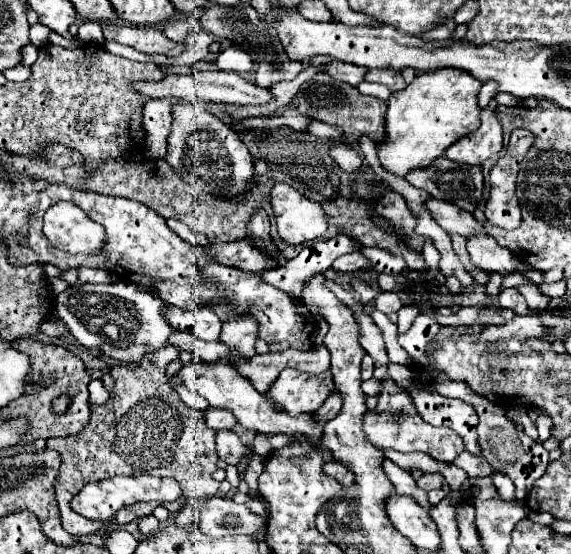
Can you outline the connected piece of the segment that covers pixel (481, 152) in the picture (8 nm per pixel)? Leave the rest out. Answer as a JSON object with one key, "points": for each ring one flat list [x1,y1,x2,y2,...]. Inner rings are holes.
{"points":[[492,110,480,112,480,128,446,150,446,158,460,164,482,164,502,150,502,126]]}

